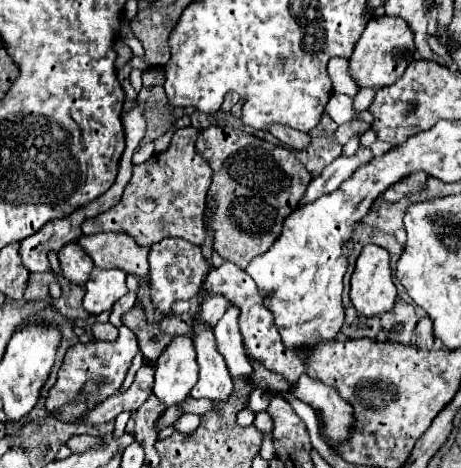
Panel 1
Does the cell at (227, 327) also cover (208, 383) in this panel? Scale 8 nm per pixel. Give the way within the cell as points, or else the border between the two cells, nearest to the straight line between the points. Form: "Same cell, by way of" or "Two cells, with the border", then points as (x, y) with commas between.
Two cells, with the border (213, 330), (217, 351), (224, 357), (230, 376), (234, 380)

